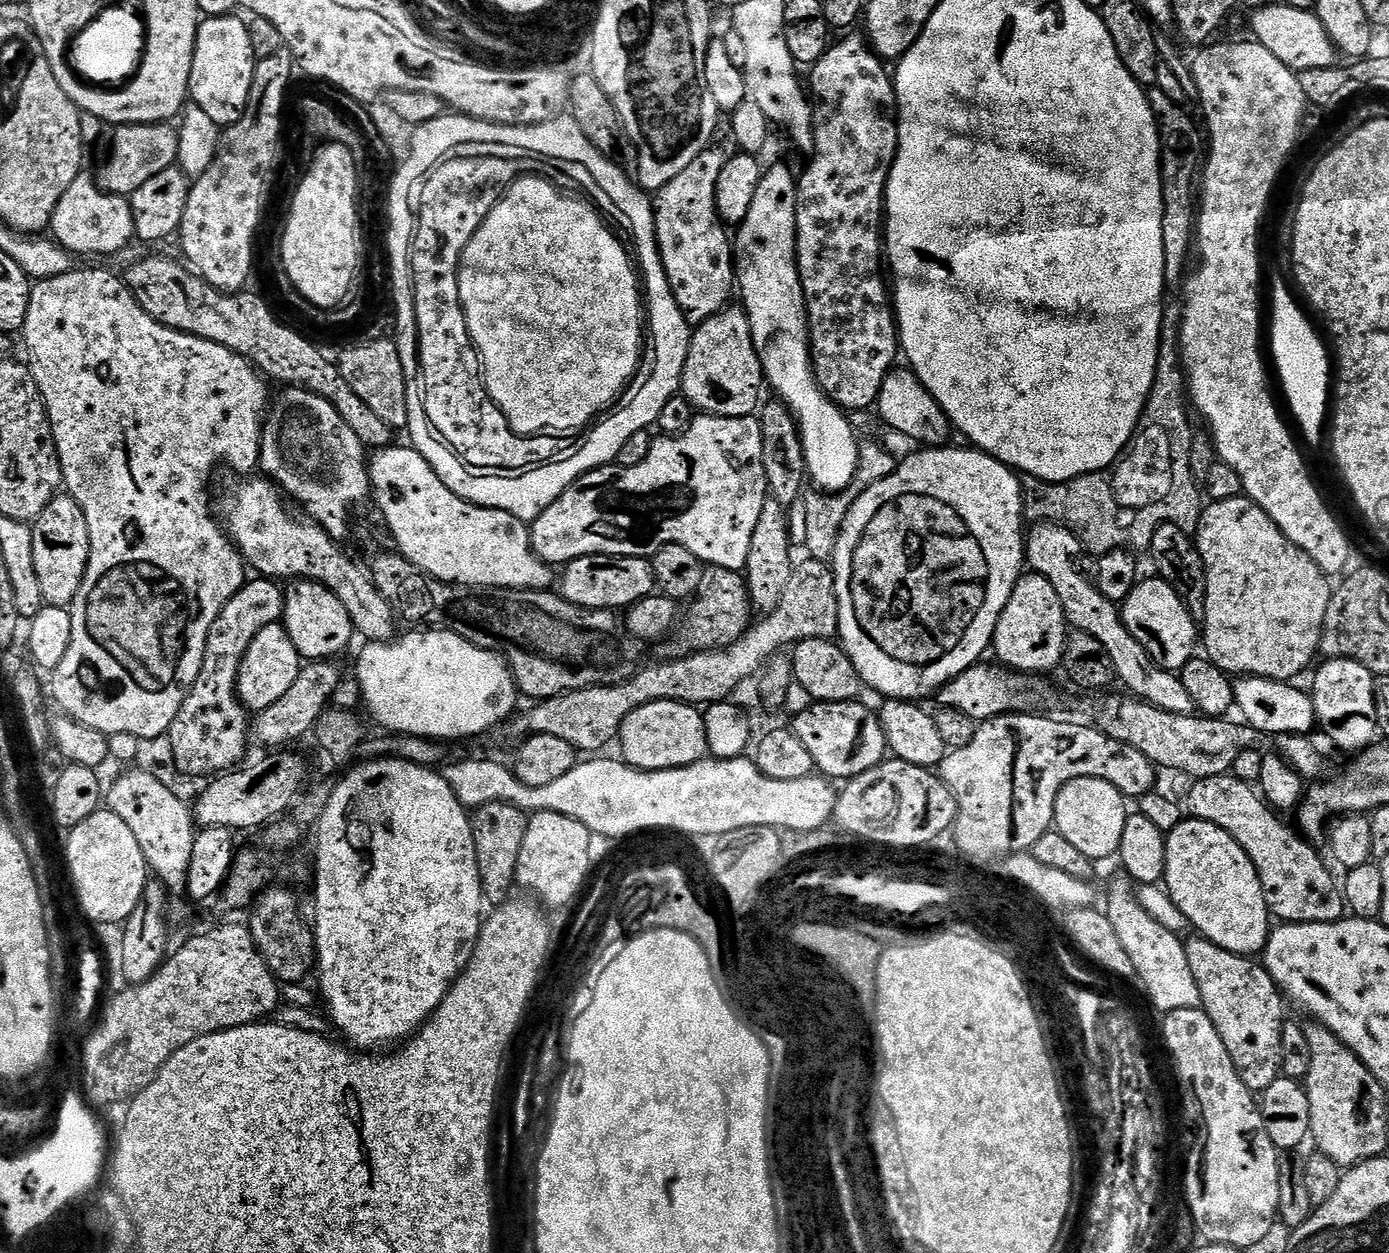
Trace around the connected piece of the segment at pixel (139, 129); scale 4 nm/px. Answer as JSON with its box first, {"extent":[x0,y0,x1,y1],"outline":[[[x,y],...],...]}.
{"extent":[98,123,179,197],"outline":[[[171,123],[162,124],[125,124],[115,129],[116,137],[112,140],[112,153],[98,175],[98,183],[106,192],[119,196],[131,197],[138,186],[145,184],[154,174],[173,167],[179,154],[177,129]]]}

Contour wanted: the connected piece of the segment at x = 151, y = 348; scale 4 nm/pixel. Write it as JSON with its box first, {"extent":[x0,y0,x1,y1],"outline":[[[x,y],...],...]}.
{"extent":[22,268,270,740],"outline":[[[80,268],[62,274],[58,278],[46,278],[38,280],[32,284],[32,293],[30,294],[30,306],[26,314],[26,322],[22,329],[22,337],[24,336],[24,348],[28,351],[26,363],[28,369],[34,374],[34,382],[38,382],[38,390],[44,396],[44,405],[48,411],[48,421],[52,424],[52,433],[54,434],[54,442],[58,450],[58,458],[62,466],[62,474],[64,475],[63,487],[66,489],[67,495],[73,496],[78,502],[78,506],[82,506],[82,514],[86,514],[86,526],[90,530],[90,558],[86,566],[86,574],[82,586],[78,590],[78,594],[74,598],[74,602],[70,605],[72,614],[72,629],[70,630],[70,650],[66,650],[66,658],[62,658],[62,662],[58,662],[56,671],[51,673],[52,692],[50,688],[50,696],[56,699],[56,704],[60,707],[59,711],[65,716],[74,718],[78,722],[82,722],[86,726],[90,726],[94,730],[104,733],[105,736],[113,736],[114,734],[134,734],[139,736],[141,740],[158,738],[165,735],[168,728],[174,722],[174,718],[178,714],[178,710],[182,706],[182,702],[188,697],[188,692],[192,688],[192,684],[198,678],[200,667],[202,666],[202,658],[206,650],[206,638],[210,634],[210,626],[214,626],[214,618],[218,618],[218,614],[222,610],[222,606],[226,606],[226,602],[230,602],[230,598],[234,598],[234,594],[238,594],[238,590],[246,582],[246,565],[240,551],[236,549],[236,545],[232,542],[232,537],[222,527],[218,521],[212,517],[212,508],[208,505],[208,479],[212,476],[216,464],[229,464],[236,472],[248,472],[244,474],[252,474],[257,471],[260,463],[260,433],[264,430],[264,422],[266,413],[270,407],[270,395],[268,396],[269,381],[250,363],[246,358],[242,358],[234,350],[230,350],[226,346],[222,346],[218,342],[210,342],[203,340],[197,336],[191,336],[185,332],[179,332],[173,328],[167,328],[164,324],[159,324],[154,318],[150,318],[150,314],[146,314],[146,310],[142,310],[142,306],[138,306],[138,302],[132,296],[131,290],[123,279],[120,280],[112,272],[107,272],[104,268]]]}

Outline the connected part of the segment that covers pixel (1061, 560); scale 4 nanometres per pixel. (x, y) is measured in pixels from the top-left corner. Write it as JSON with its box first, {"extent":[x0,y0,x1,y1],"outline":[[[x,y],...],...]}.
{"extent":[1024,522,1194,715],"outline":[[[1036,522],[1027,529],[1024,537],[1024,559],[1027,567],[1035,575],[1045,576],[1058,590],[1058,598],[1062,598],[1064,616],[1069,625],[1077,632],[1090,634],[1110,654],[1112,670],[1117,681],[1125,684],[1127,691],[1138,700],[1144,700],[1156,708],[1166,710],[1170,714],[1193,715],[1194,709],[1190,702],[1190,694],[1186,694],[1186,686],[1182,686],[1179,675],[1168,672],[1152,660],[1151,654],[1130,634],[1124,625],[1124,618],[1117,601],[1106,598],[1096,588],[1091,579],[1084,577],[1080,569],[1080,559],[1086,556],[1086,549],[1079,536],[1073,534],[1063,524]]]}

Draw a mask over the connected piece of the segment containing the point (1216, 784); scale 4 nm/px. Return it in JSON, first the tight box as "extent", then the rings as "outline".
{"extent":[1186,774,1346,924],"outline":[[[1225,774],[1202,778],[1191,786],[1188,804],[1186,802],[1187,815],[1193,820],[1210,822],[1226,830],[1226,834],[1246,850],[1250,862],[1254,862],[1254,870],[1258,870],[1269,913],[1275,919],[1277,916],[1277,921],[1285,924],[1329,924],[1345,919],[1346,905],[1337,877],[1336,880],[1332,877],[1323,858],[1312,849],[1315,847],[1295,827],[1287,828],[1276,817],[1279,815],[1272,805],[1253,785]]]}

